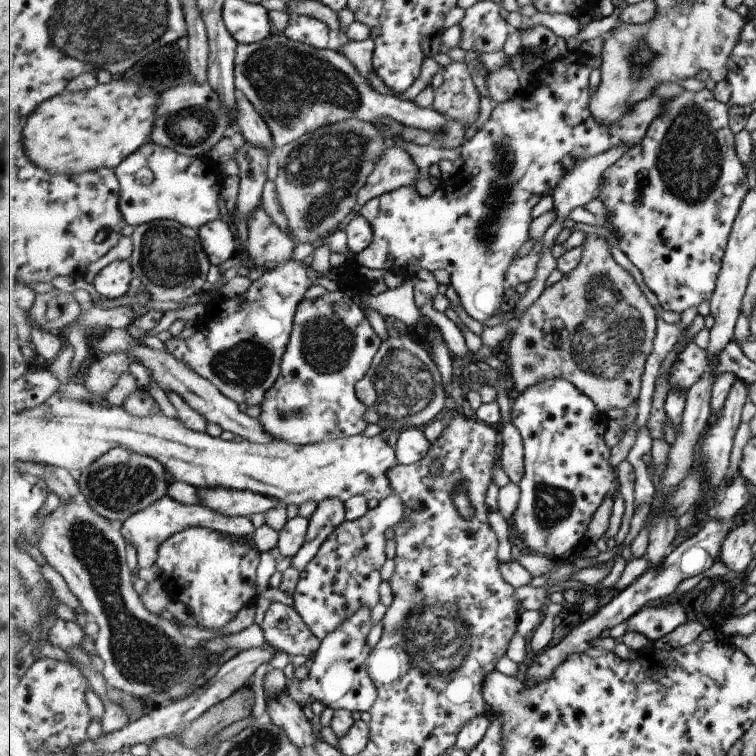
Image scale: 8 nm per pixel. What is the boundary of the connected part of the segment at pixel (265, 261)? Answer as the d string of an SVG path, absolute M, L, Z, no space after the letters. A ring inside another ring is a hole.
M263 202L255 208L255 214L251 214L247 228L247 253L255 266L266 271L275 270L277 266L293 260L291 255L297 242L291 240L291 236L283 232L275 220L271 220L271 214L263 208Z

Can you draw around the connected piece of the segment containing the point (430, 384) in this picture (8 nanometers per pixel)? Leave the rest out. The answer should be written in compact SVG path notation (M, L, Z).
M401 336L399 338L388 337L382 342L382 347L375 355L374 364L367 376L357 384L357 395L369 409L369 422L381 428L381 435L386 435L390 431L401 433L408 428L419 428L423 431L425 426L439 418L439 414L443 412L445 402L449 397L447 392L443 384L442 373L433 364L431 354L423 346L413 342L411 338L401 338Z

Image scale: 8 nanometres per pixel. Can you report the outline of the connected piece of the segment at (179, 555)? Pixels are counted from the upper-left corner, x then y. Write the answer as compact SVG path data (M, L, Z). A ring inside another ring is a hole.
M187 528L174 534L159 548L157 566L163 570L169 592L181 601L203 628L225 628L243 606L257 596L257 566L262 551L231 535L210 528Z

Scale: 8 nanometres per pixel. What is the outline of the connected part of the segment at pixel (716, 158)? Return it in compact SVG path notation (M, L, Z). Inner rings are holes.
M706 88L698 92L679 90L668 100L663 116L659 116L651 124L645 138L637 146L630 147L613 166L607 168L602 180L598 198L607 209L606 221L618 239L617 247L641 272L644 283L657 296L660 306L664 310L671 310L671 312L681 314L687 308L697 308L705 300L710 301L713 292L715 292L718 276L722 271L728 240L730 239L731 231L734 229L734 222L747 193L750 191L743 162L741 162L741 158L739 158L739 154L735 150L735 133L731 130L730 108L728 104L719 102L713 96L713 92Z

